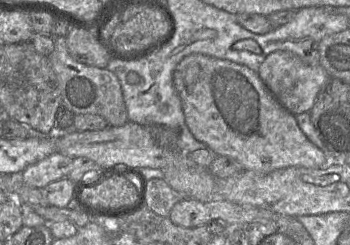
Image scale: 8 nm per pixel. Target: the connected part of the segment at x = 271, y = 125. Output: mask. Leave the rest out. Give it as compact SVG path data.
M190 54L176 66L173 85L182 102L186 125L195 139L203 142L217 156L237 160L244 170L270 173L292 166L323 168L329 164L327 155L301 131L295 115L278 102L258 73L247 66L203 54Z

